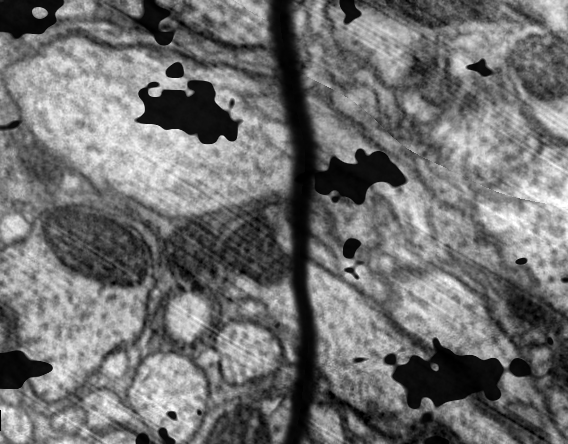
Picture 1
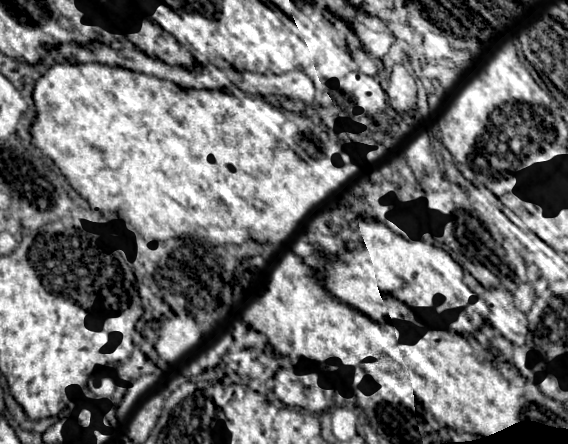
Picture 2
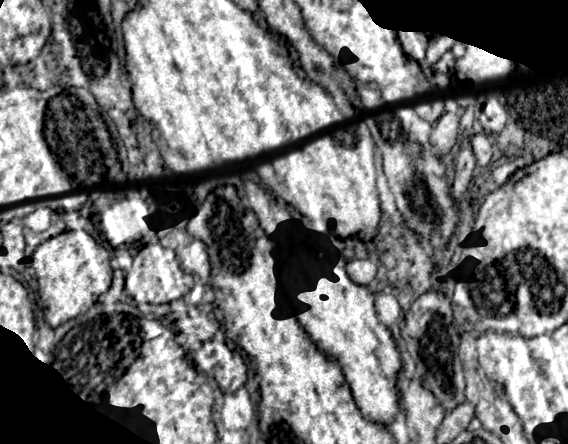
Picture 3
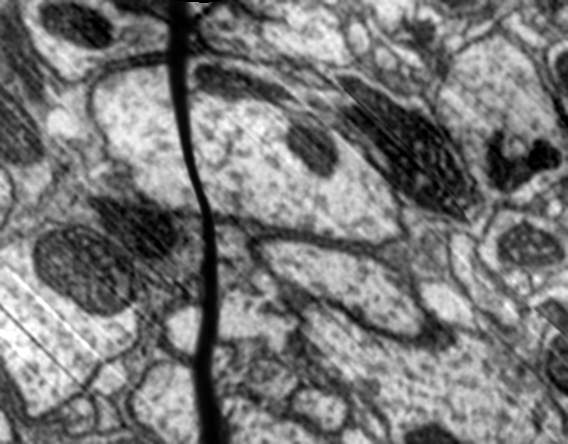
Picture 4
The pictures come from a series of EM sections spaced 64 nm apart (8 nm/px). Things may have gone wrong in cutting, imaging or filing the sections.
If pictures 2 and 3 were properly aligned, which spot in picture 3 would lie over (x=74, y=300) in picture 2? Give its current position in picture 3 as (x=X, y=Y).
(x=64, y=159)

